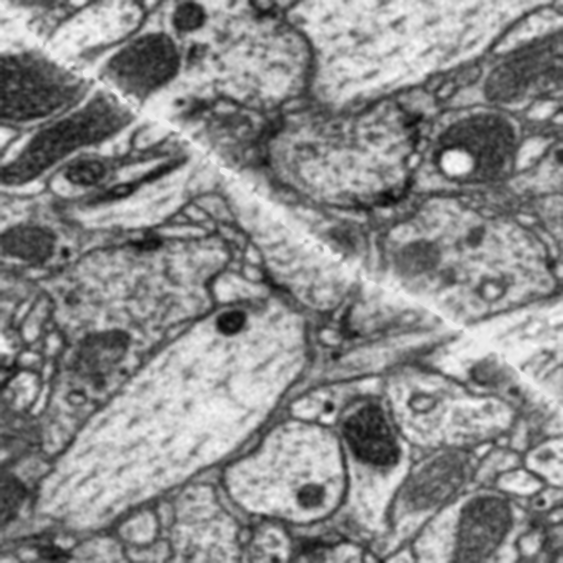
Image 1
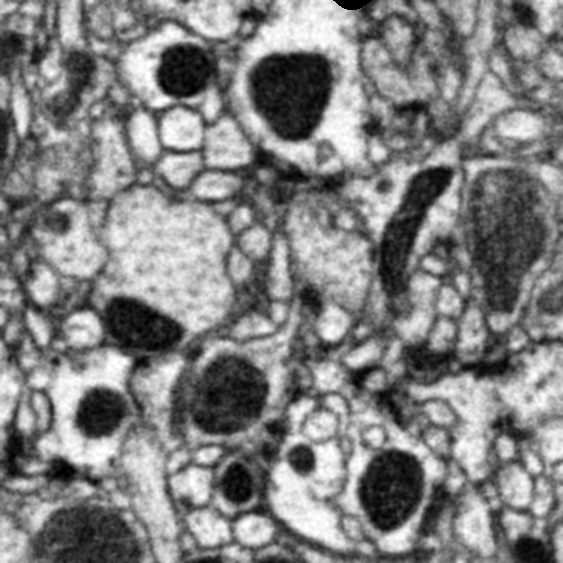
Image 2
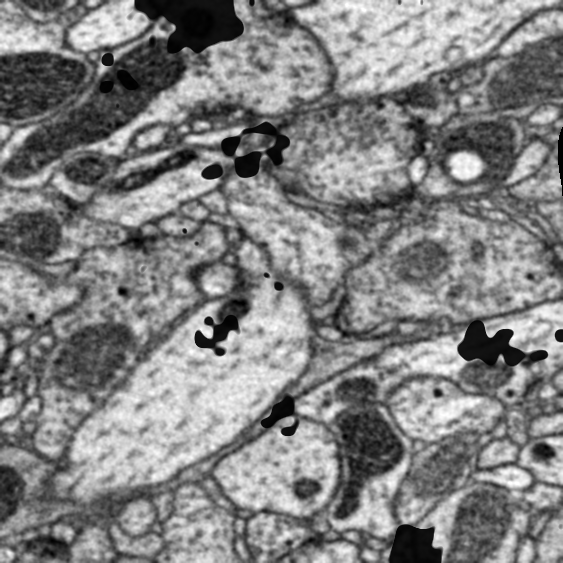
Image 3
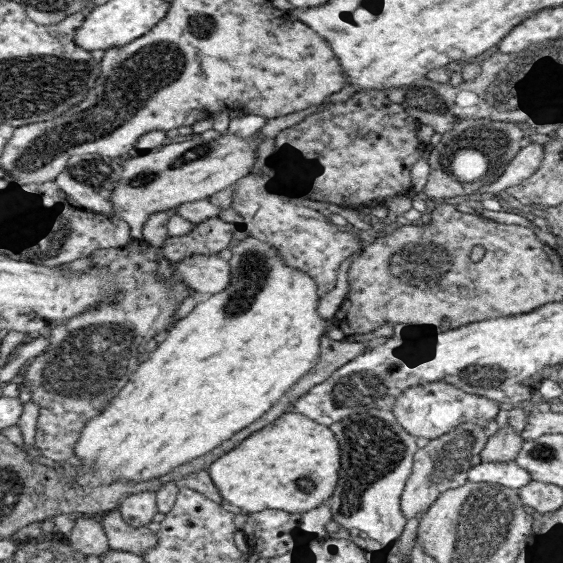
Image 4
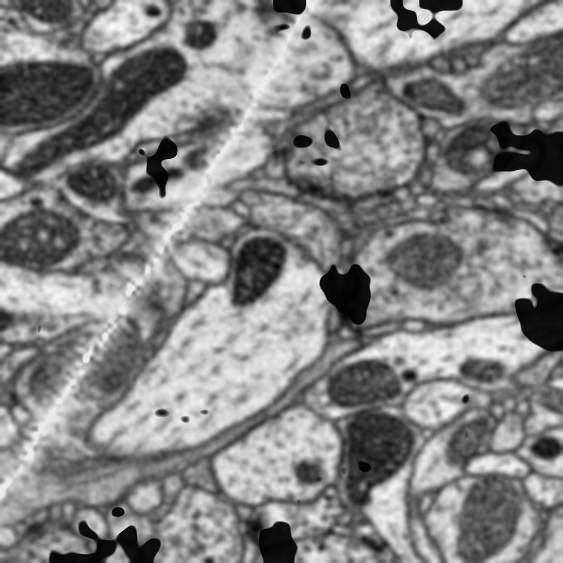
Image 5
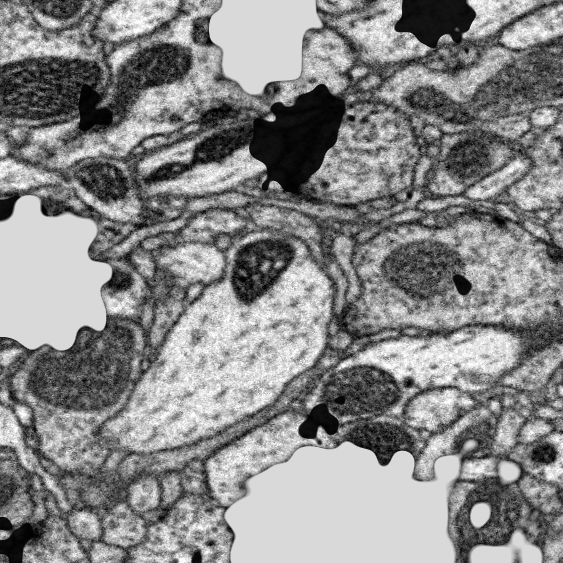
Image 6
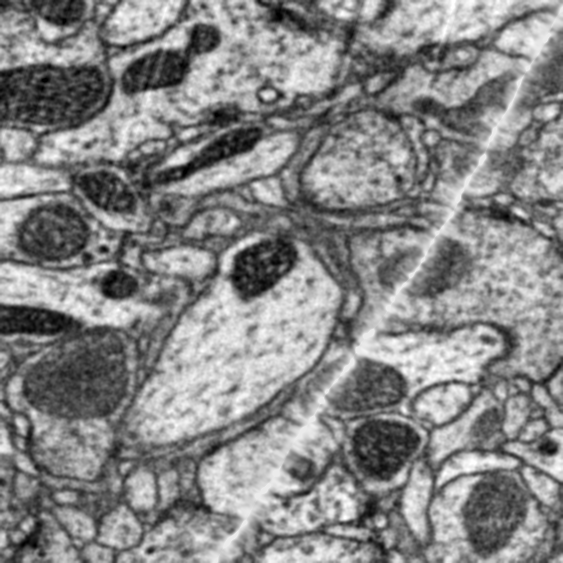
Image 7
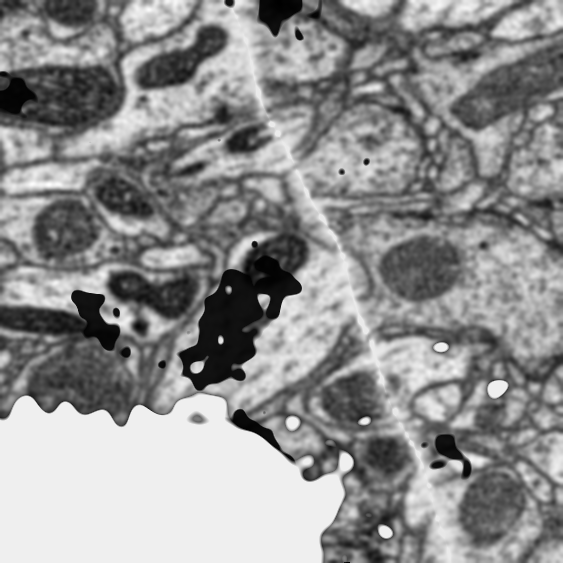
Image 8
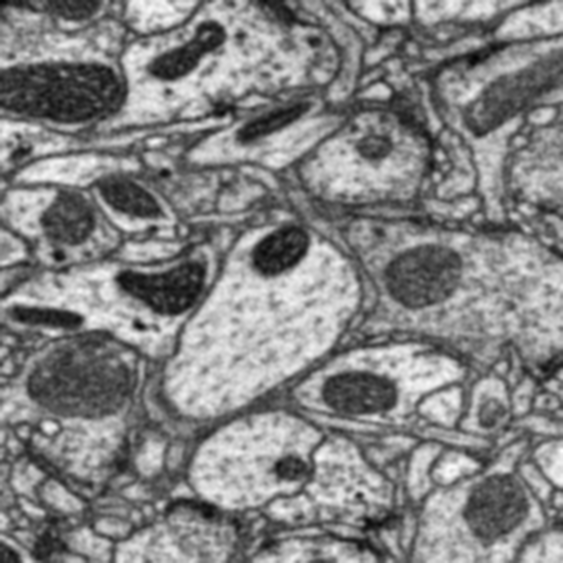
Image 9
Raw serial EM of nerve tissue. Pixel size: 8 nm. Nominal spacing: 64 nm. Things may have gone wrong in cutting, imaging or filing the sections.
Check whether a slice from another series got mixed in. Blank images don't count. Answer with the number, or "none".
2

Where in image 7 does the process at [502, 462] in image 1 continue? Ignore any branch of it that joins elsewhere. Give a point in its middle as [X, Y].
[517, 408]

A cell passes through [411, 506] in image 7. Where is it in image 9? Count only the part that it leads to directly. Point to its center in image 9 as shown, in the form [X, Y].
[417, 483]

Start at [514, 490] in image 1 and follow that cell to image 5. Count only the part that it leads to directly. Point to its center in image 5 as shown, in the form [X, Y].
[509, 464]

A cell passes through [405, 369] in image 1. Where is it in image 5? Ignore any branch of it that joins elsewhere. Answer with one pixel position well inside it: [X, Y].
[434, 404]

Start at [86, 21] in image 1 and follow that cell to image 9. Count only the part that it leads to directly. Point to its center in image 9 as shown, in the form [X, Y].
[160, 6]

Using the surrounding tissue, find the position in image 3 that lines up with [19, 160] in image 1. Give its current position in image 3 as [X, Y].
[15, 157]

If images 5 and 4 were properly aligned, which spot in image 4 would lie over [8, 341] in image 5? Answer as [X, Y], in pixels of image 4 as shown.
[12, 335]

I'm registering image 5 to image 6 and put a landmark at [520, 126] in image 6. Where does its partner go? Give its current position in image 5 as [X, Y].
[524, 120]

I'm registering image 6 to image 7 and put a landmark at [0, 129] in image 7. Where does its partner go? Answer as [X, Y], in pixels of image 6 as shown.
[3, 124]

